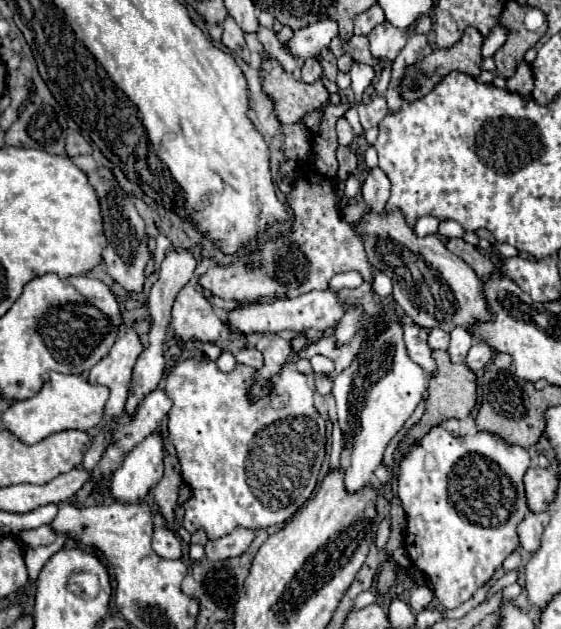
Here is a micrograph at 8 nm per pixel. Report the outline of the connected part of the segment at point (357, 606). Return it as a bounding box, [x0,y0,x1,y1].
[353,591,377,611]

